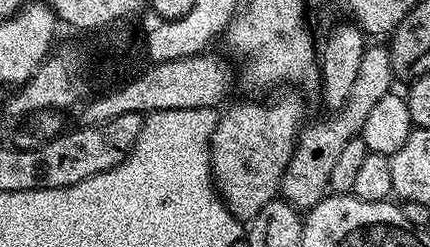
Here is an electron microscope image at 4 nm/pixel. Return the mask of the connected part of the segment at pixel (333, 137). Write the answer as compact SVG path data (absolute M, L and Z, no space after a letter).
M367 46L364 57L360 57L360 66L356 73L356 81L352 85L352 91L348 93L348 101L333 112L331 119L323 123L314 123L305 128L299 134L297 143L294 144L294 152L288 161L288 169L284 169L284 177L280 188L281 198L291 203L300 213L311 211L314 206L326 198L330 191L330 178L344 145L348 145L350 139L359 138L364 129L364 121L368 121L368 112L375 106L380 97L391 94L392 85L396 80L390 61L389 46Z

